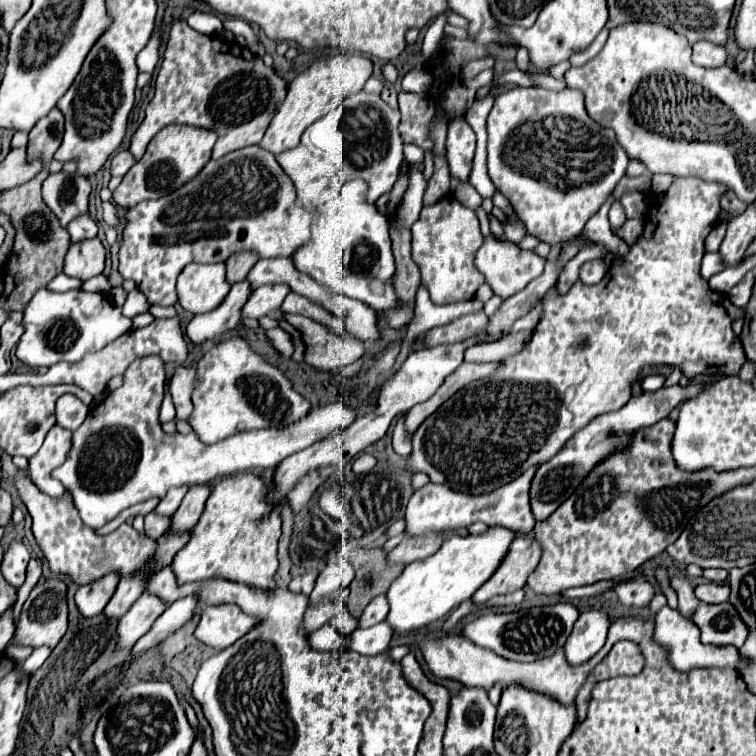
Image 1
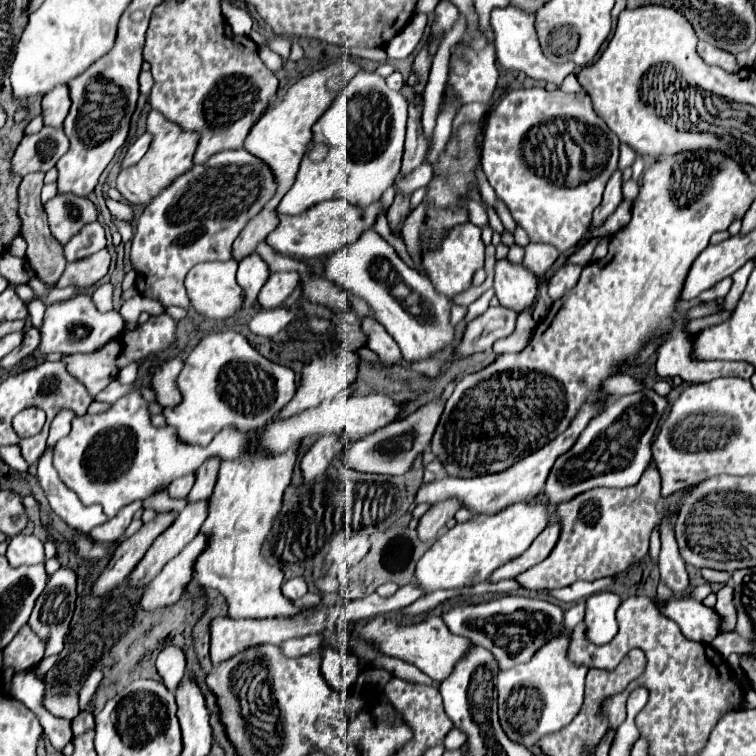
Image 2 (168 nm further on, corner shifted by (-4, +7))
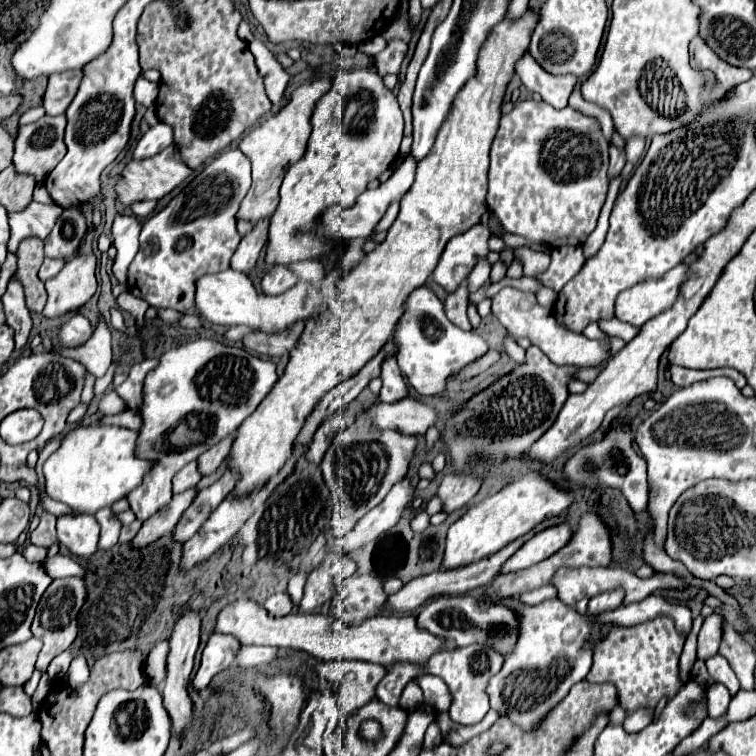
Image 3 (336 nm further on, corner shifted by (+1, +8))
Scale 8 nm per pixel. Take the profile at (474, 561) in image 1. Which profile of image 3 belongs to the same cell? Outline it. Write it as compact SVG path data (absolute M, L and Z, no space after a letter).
M529 473L521 477L519 481L503 487L499 493L473 505L461 519L457 519L449 527L441 569L465 567L469 563L493 555L495 551L503 549L511 541L531 533L539 523L555 515L561 515L571 505L571 501L573 501L571 493L559 491L555 485L551 485L547 479L543 479L537 473Z

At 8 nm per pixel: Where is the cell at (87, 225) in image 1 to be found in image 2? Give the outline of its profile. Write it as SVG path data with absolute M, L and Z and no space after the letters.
M92 222L92 224L84 226L84 230L80 230L78 236L74 236L64 246L64 258L66 258L66 262L82 260L82 258L88 258L88 256L96 254L104 246L106 246L104 228L98 222Z

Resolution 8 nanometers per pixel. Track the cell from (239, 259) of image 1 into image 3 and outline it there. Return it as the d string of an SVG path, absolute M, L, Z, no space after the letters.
M321 77L321 79L315 79L311 83L303 83L301 87L297 87L291 93L289 103L279 113L267 117L263 123L253 127L239 141L239 149L253 163L253 185L251 185L247 197L243 199L241 209L237 211L237 221L257 223L261 219L269 219L275 213L275 209L279 205L279 187L283 183L285 171L287 171L289 165L293 165L305 153L309 137L311 137L309 121L311 121L315 103L319 101L321 95L327 93L329 87L331 87L331 79L329 77Z

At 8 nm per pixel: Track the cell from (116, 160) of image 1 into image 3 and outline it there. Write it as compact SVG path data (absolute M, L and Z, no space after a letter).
M157 123L151 127L135 145L133 159L145 159L155 153L159 153L163 147L169 147L173 143L173 129L165 123Z

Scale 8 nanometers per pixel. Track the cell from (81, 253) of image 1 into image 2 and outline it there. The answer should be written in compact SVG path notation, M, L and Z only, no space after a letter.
M104 248L84 260L76 260L76 262L68 264L62 278L58 280L56 288L64 288L64 286L76 286L80 290L90 288L106 276L108 268L110 268L110 254Z

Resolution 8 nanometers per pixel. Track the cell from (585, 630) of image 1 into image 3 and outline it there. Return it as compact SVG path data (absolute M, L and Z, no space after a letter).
M623 589L607 591L607 593L601 593L601 595L595 595L595 597L589 599L587 613L599 615L603 611L613 611L615 607L621 607L621 603L623 603Z

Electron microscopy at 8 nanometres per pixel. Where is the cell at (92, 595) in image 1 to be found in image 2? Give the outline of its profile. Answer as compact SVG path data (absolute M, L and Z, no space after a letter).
M158 512L156 518L148 524L144 524L132 538L126 538L124 542L120 542L110 564L104 568L100 580L96 580L94 592L108 592L108 588L116 588L116 584L120 584L120 580L126 580L126 576L144 558L144 554L152 546L152 542L174 520L176 520L176 512Z

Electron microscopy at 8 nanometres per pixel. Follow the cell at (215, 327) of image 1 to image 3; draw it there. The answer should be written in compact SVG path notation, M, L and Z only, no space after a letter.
M267 219L253 225L253 231L241 239L241 243L239 243L239 247L231 259L231 269L241 271L241 273L249 273L257 267L261 249L267 241L267 227L269 227Z

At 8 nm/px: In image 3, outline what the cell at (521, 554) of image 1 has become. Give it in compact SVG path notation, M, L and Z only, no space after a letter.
M559 523L555 527L547 527L535 533L511 559L507 559L507 565L501 567L501 573L521 571L551 557L569 541L569 537L571 537L571 527L567 523Z

